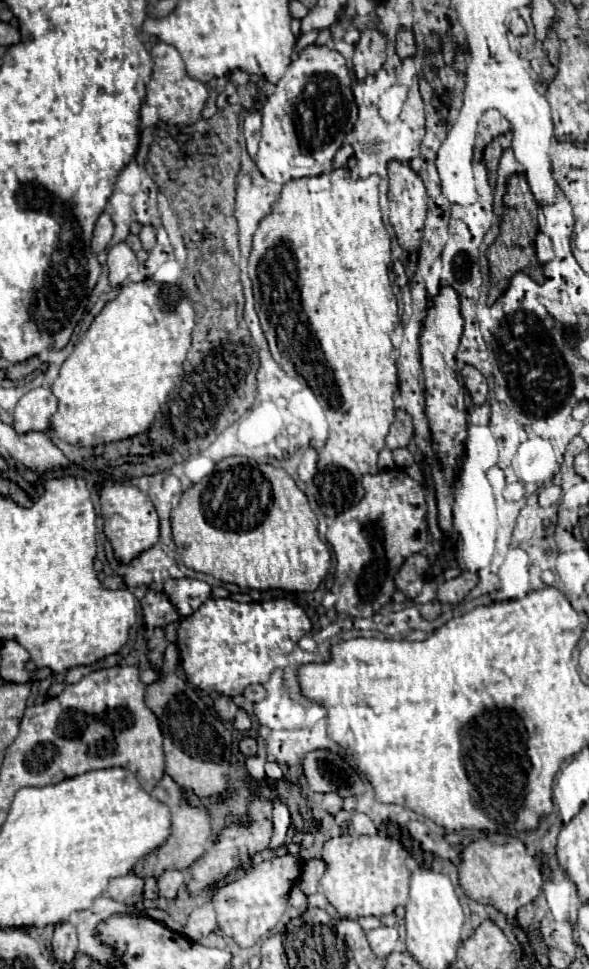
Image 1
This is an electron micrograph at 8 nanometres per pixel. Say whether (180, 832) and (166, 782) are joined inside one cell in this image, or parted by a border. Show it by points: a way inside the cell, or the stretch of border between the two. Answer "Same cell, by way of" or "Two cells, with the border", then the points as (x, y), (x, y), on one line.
Same cell, by way of (173, 807)

